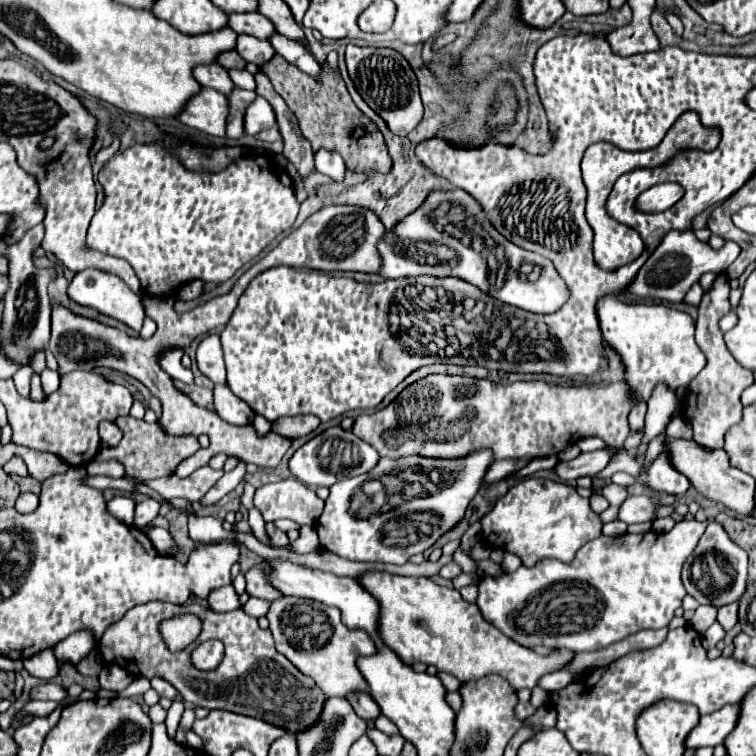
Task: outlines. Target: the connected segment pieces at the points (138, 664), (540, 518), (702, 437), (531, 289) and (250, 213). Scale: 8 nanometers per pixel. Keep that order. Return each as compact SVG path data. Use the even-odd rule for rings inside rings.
M147 602L131 608L119 622L113 622L99 640L99 650L105 664L115 664L133 676L147 676L149 680L159 676L167 680L175 686L187 704L261 718L265 722L283 726L289 732L299 732L305 726L317 722L325 702L323 690L309 676L303 676L281 652L277 652L273 646L271 630L263 630L257 624L257 618L245 614L241 608L217 614L213 608L201 606L197 602L181 606L169 602ZM187 612L197 614L203 620L203 632L199 636L201 642L221 640L225 644L225 656L219 662L217 670L197 670L197 666L189 662L193 646L181 654L171 654L165 648L165 642L157 630L159 622L163 618Z
M523 478L517 484L513 484L509 492L495 502L493 510L481 518L481 524L483 524L483 540L491 548L517 554L525 566L533 566L541 558L557 558L561 562L569 562L585 542L601 536L603 526L599 516L589 508L587 498L581 498L573 486L547 478Z
M719 274L715 278L713 286L701 298L701 304L697 308L695 340L697 340L701 352L707 356L707 366L689 384L687 396L683 400L683 418L687 418L693 426L693 432L695 432L693 440L697 444L701 444L703 448L711 448L711 450L723 448L725 432L741 420L743 406L739 402L739 396L747 386L755 384L753 372L749 372L747 368L743 368L735 362L735 358L727 350L727 346L723 342L723 334L719 332L719 326L717 326L721 316L731 312L729 292L731 292L729 280L725 278L725 274Z
M447 190L447 192L431 192L425 204L397 224L395 230L387 230L385 238L379 242L379 254L383 258L383 266L379 274L383 278L405 278L405 276L457 276L471 284L475 284L485 294L511 304L515 308L535 312L535 314L553 314L557 312L565 300L569 298L569 288L565 280L557 274L553 262L541 254L527 252L509 240L505 240L485 218L477 200L471 198L465 190ZM467 218L479 226L479 234L483 236L479 248L463 240L463 236L455 236L453 232L467 234ZM491 246L491 258L487 258L481 250Z
M135 144L101 168L99 182L105 188L105 202L91 220L85 246L127 260L135 268L141 288L155 298L177 296L179 288L195 278L229 280L249 258L255 258L281 232L289 230L299 214L299 202L293 196L293 180L287 170L261 154L243 156L219 174L199 174L187 170L161 144Z

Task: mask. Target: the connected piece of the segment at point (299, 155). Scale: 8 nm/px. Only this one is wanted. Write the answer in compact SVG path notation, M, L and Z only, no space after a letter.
M261 72L261 74L255 76L255 80L257 80L257 94L263 96L273 106L273 110L277 114L279 132L281 132L283 142L285 142L283 156L297 168L301 178L307 178L315 170L313 152L311 152L309 140L303 138L303 134L299 132L297 118L293 118L293 112L289 110L285 100L275 92L273 84L269 82L269 78Z

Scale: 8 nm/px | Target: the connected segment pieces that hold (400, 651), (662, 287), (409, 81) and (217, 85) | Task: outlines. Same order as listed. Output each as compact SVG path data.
M367 572L361 576L361 584L381 602L381 638L405 664L423 662L435 666L437 672L447 672L459 678L461 682L499 674L513 686L513 690L531 690L543 674L559 670L573 658L573 652L569 650L539 656L537 652L519 646L493 628L493 624L485 622L477 604L465 602L457 590L439 586L431 578Z
M671 230L669 234L665 234L661 244L655 248L655 252L647 258L637 278L629 284L627 292L639 298L681 302L687 290L693 286L693 282L697 282L705 272L727 270L737 256L739 256L739 246L735 242L725 242L721 250L713 250L709 244L699 242L693 230Z
M349 44L347 70L363 100L389 124L393 134L407 136L419 124L423 116L419 82L413 68L399 52L391 48L359 48L355 44Z
M207 64L207 66L197 66L193 70L193 76L201 82L201 86L207 86L207 88L215 88L217 92L229 96L231 90L235 88L233 80L229 78L229 72L219 66L219 64Z

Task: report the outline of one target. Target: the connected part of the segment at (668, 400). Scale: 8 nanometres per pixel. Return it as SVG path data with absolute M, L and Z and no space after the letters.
M663 384L655 388L655 394L649 398L647 402L647 416L645 416L645 438L641 442L641 446L637 448L635 452L635 458L641 460L645 456L645 450L647 450L647 444L651 438L655 438L663 426L667 426L669 422L669 416L673 414L675 406L677 406L677 398L675 398L675 392L665 388Z

